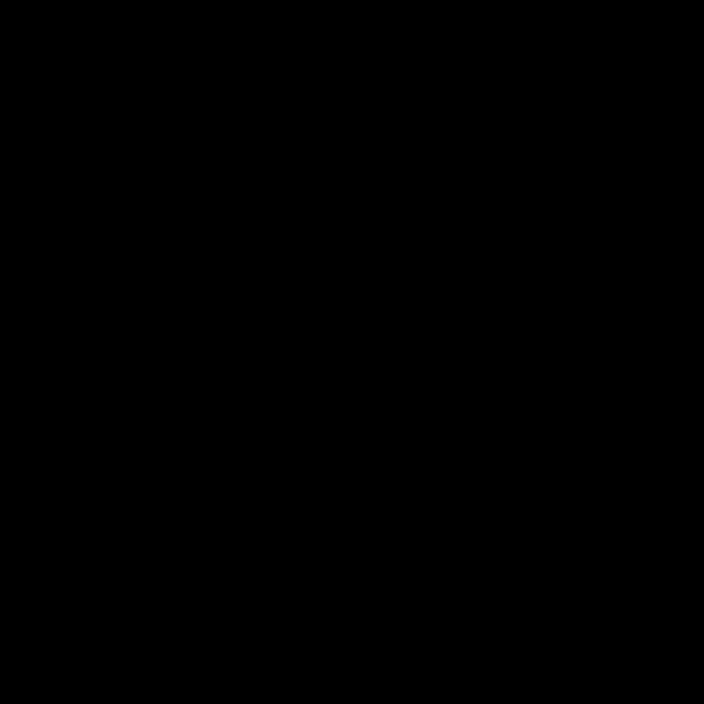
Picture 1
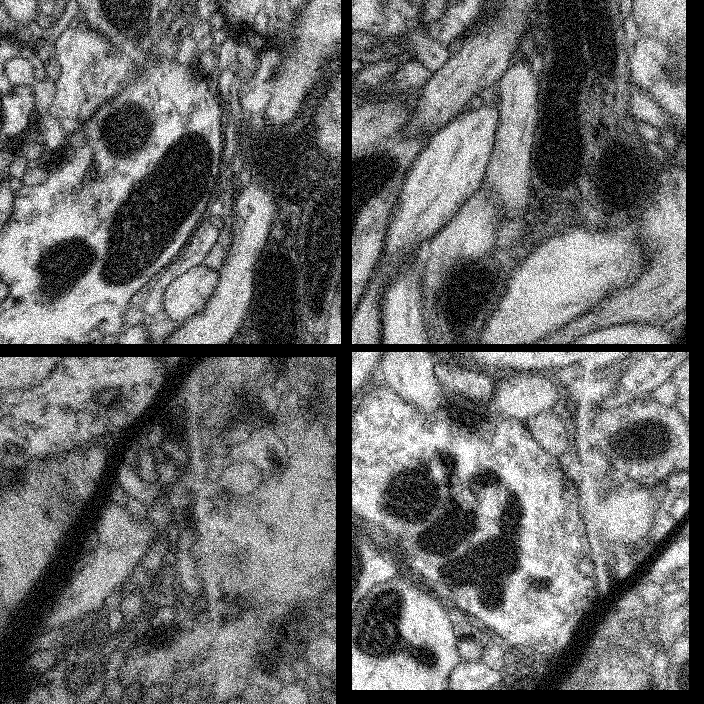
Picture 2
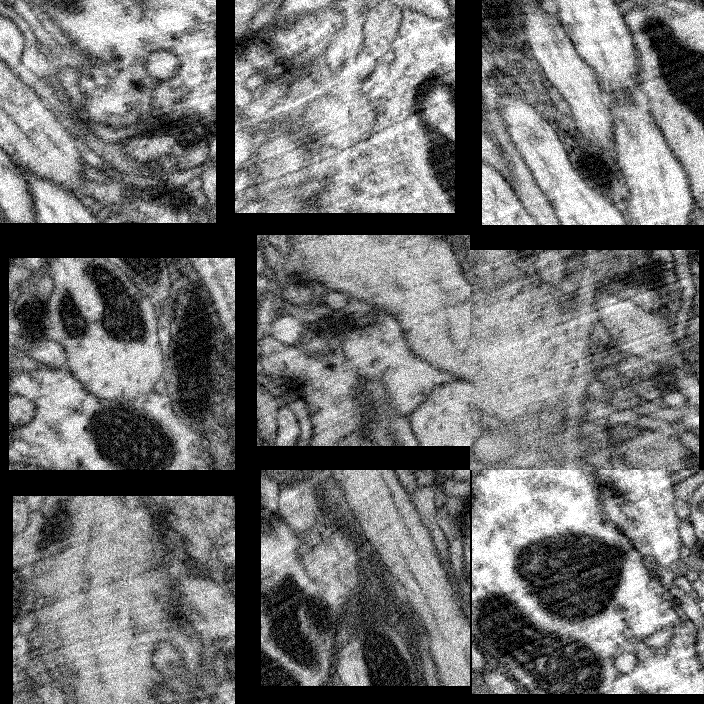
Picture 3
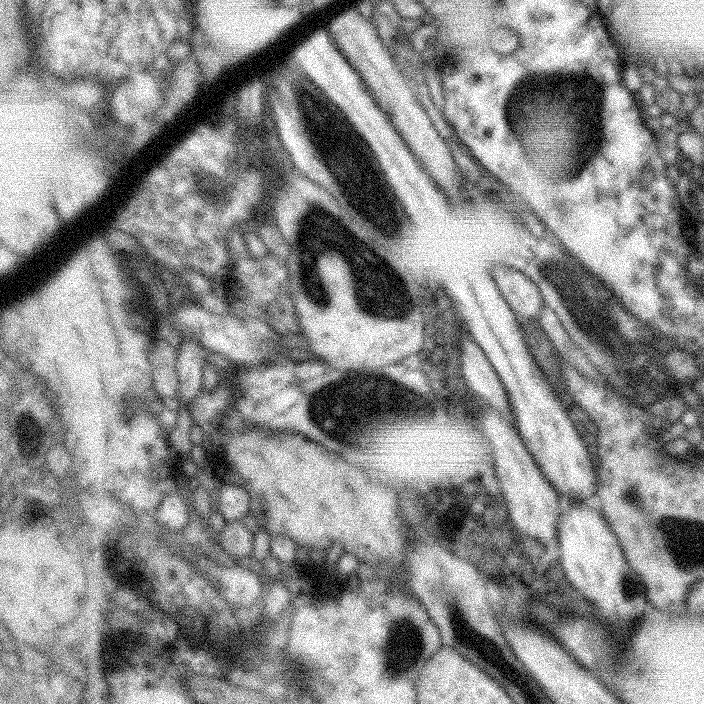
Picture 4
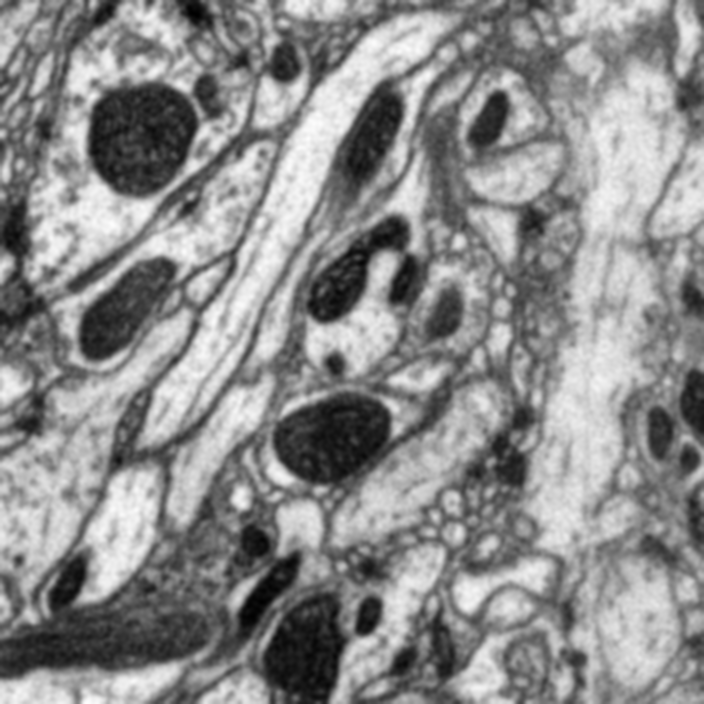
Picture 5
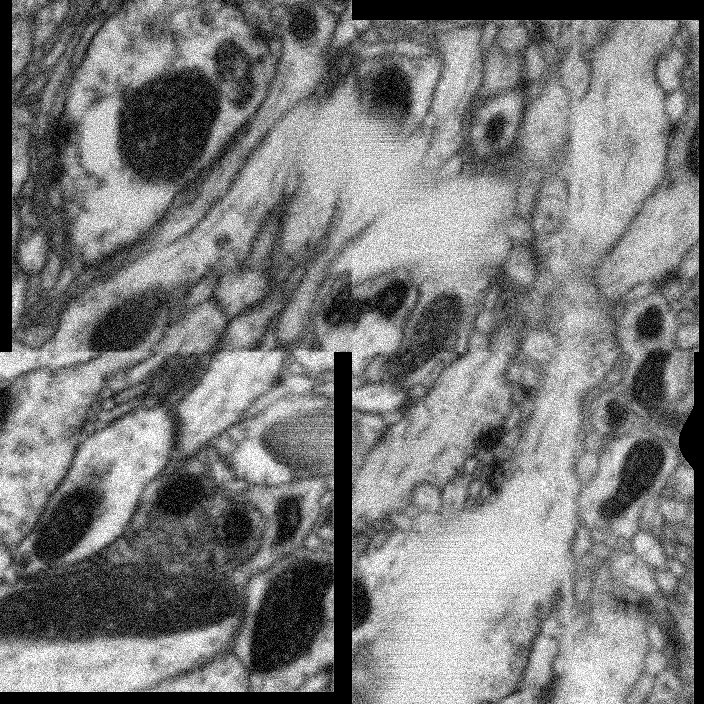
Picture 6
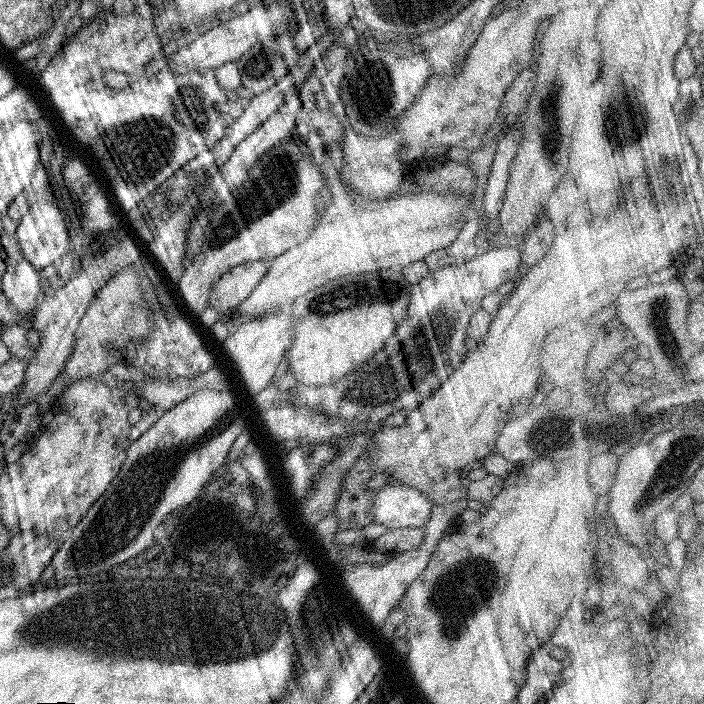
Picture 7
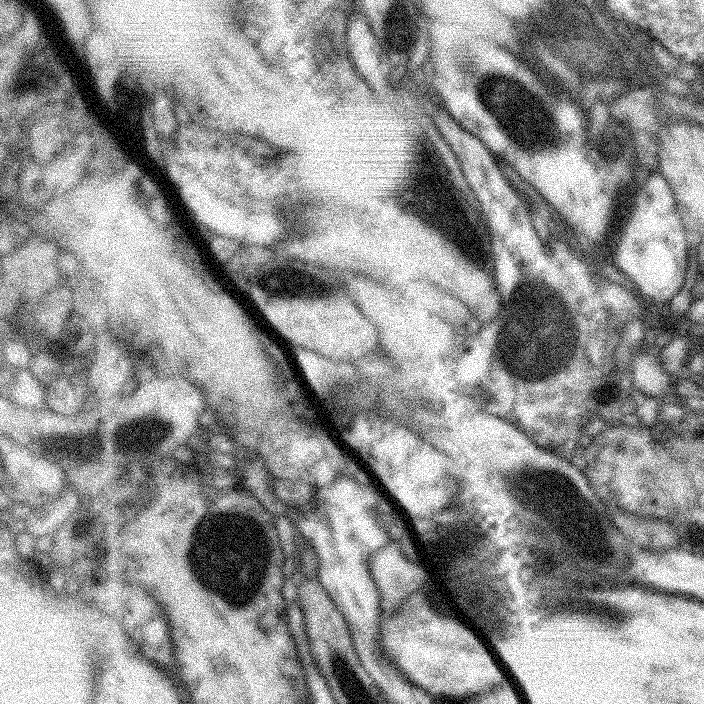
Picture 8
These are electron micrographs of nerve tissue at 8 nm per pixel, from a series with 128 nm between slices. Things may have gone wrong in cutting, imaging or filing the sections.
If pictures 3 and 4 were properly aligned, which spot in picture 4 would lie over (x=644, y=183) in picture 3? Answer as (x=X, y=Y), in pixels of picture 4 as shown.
(x=602, y=618)

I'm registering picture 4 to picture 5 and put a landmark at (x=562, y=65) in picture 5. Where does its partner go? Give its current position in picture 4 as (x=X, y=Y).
(x=163, y=90)

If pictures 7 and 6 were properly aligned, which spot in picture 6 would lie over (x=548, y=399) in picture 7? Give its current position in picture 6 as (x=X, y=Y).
(x=531, y=394)

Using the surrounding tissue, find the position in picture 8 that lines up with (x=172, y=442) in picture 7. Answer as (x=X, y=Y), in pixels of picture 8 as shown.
(x=533, y=469)

